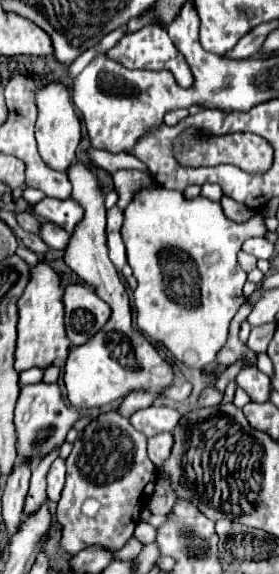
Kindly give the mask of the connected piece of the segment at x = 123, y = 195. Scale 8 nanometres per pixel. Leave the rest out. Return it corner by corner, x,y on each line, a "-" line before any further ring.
116,170
112,174
112,178
114,178
114,190
118,194
116,206
120,210
124,210
128,206
128,202
132,200
134,190
138,190
140,186
150,184
150,174
140,172
140,170

